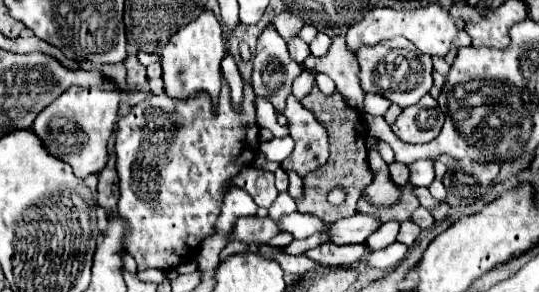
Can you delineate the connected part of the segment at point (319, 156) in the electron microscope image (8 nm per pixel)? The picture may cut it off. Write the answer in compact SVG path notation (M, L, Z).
M289 95L287 99L283 115L289 119L289 129L295 141L295 149L281 163L281 169L295 171L299 177L303 177L321 167L323 163L327 163L329 157L327 131L299 101L295 101L293 95Z

